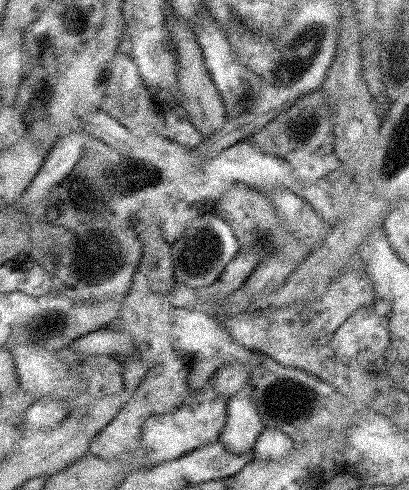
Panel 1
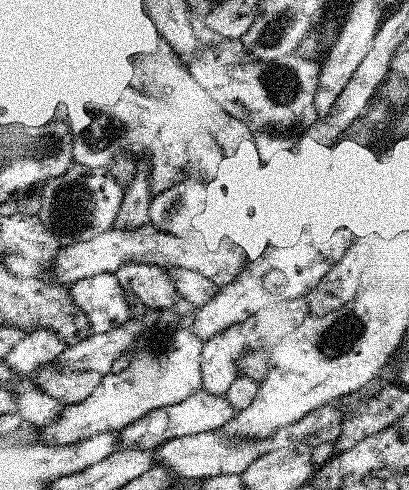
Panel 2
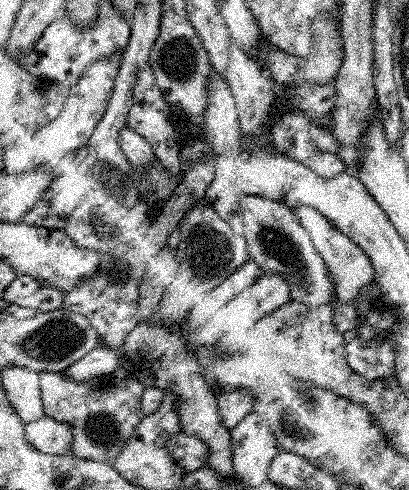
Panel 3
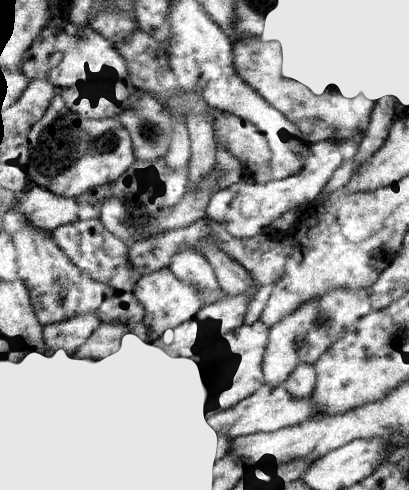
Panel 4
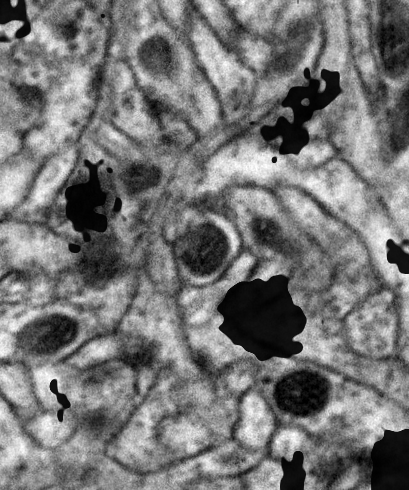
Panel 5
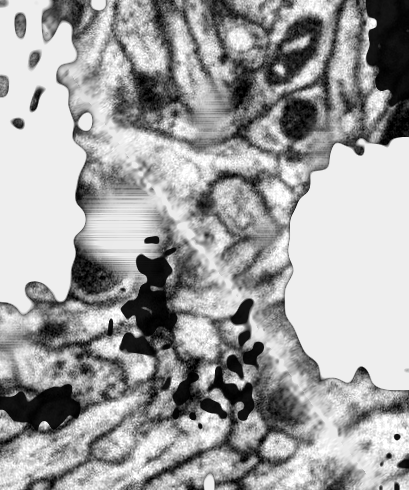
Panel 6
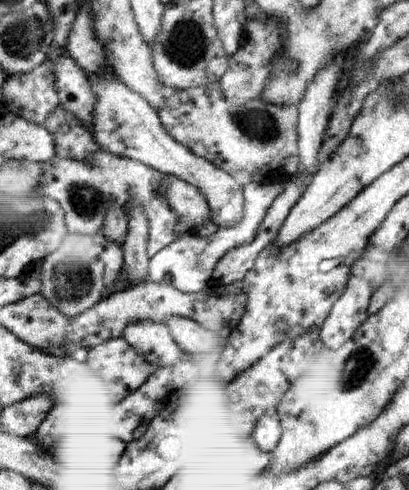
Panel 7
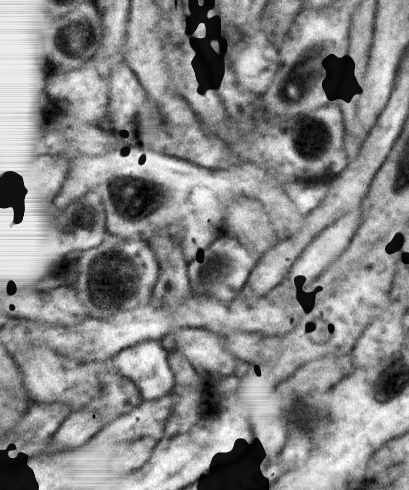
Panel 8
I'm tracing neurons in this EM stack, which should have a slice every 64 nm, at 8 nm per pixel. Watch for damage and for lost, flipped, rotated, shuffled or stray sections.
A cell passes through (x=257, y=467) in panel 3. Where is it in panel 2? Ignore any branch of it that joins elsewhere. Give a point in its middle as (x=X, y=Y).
(x=222, y=354)

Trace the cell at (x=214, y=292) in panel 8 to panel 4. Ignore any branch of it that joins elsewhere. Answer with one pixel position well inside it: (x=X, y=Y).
(x=246, y=208)

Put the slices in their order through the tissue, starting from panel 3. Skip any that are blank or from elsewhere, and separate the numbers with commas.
3, 5, 1, 6, 8, 2, 7, 4

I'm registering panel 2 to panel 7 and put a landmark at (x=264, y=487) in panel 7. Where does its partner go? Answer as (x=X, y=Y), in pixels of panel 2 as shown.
(x=232, y=438)

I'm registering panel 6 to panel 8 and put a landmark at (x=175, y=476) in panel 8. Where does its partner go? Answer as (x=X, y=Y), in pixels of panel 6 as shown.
(x=155, y=460)

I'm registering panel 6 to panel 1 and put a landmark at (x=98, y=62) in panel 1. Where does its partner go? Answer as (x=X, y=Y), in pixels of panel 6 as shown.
(x=92, y=58)

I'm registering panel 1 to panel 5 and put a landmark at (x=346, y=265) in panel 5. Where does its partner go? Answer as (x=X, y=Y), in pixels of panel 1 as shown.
(x=342, y=277)

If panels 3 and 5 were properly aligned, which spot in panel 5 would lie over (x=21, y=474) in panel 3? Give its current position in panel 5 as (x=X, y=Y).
(x=23, y=471)

